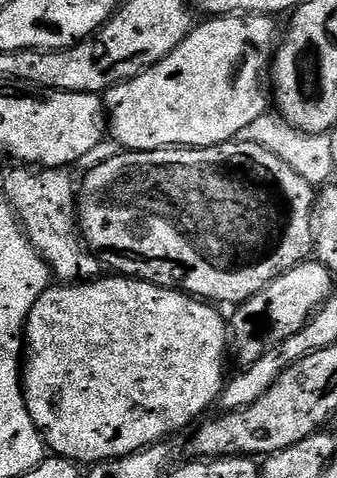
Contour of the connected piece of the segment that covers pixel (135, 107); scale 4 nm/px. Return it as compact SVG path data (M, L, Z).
M270 16L211 17L206 23L195 25L191 35L168 55L159 66L145 70L130 82L113 86L104 95L108 130L123 151L169 150L219 146L233 142L251 129L256 120L267 117L268 79L272 63L280 45L280 26Z

